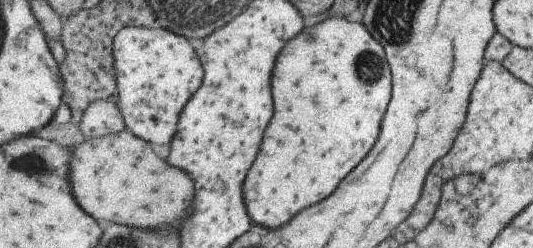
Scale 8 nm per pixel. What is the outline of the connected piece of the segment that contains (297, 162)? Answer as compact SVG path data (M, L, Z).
M330 16L314 26L305 27L298 34L298 37L293 37L293 39L294 41L290 41L290 45L286 45L286 53L282 53L282 57L278 57L278 65L276 65L276 71L274 71L274 101L276 101L274 121L272 121L270 129L266 131L266 137L262 141L262 149L258 153L258 161L254 161L254 169L250 169L250 177L246 177L246 207L248 207L248 213L250 213L254 223L260 223L268 229L284 227L300 211L312 207L314 203L324 201L326 197L330 197L338 189L338 185L360 165L360 161L364 161L364 157L374 147L374 143L378 139L378 133L380 133L384 113L386 113L386 109L390 105L390 99L392 99L392 75L390 75L390 67L388 67L388 61L386 61L386 51L370 35L370 31L364 27L363 22L350 22L346 17Z

